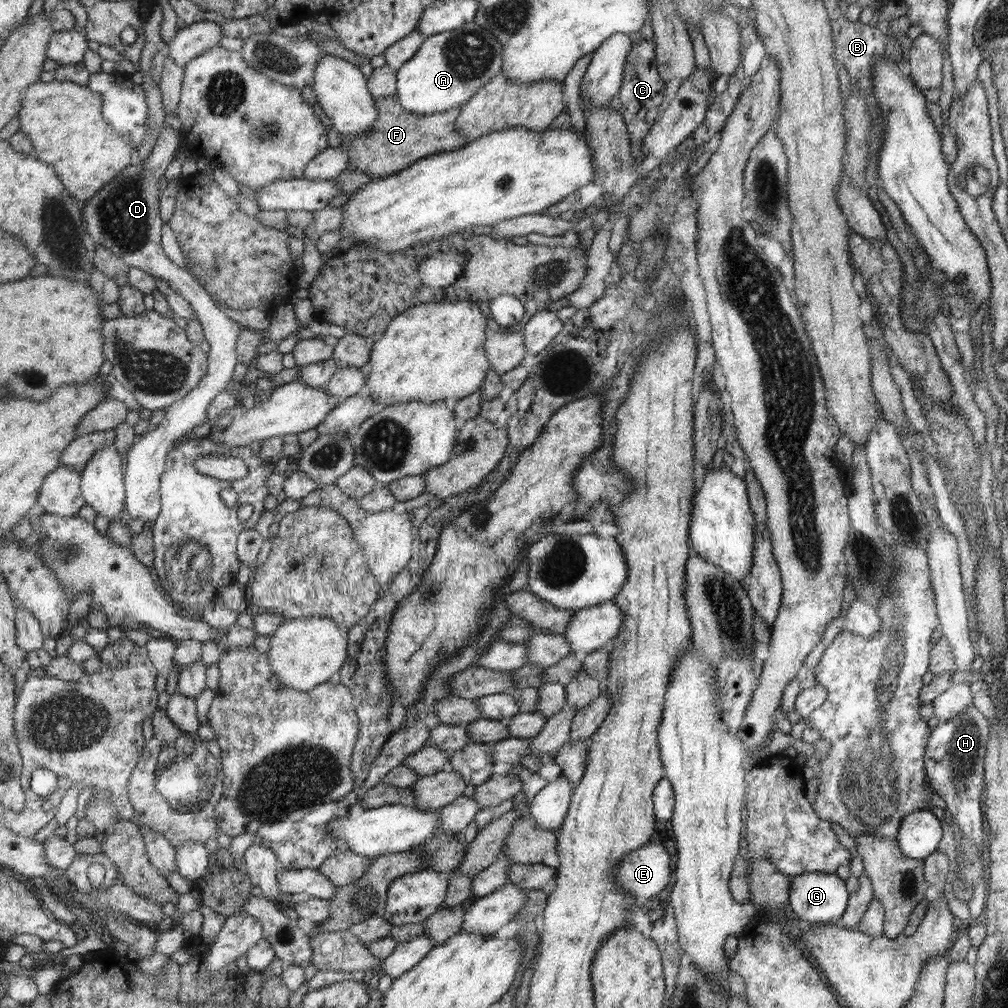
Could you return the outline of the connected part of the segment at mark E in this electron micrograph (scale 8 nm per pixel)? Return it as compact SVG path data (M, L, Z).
M658 844L637 848L622 860L616 879L636 899L654 899L670 882L670 854Z

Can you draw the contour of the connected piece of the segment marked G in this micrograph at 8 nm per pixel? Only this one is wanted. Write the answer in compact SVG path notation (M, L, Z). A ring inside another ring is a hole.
M826 872L796 876L790 887L792 913L811 925L837 924L848 908L849 898L846 881Z

